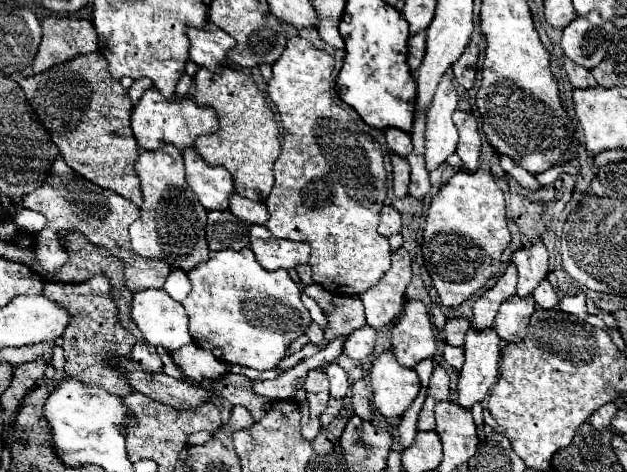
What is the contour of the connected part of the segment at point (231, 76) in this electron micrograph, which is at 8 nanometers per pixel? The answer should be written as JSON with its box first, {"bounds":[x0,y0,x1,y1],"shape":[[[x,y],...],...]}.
{"bounds":[194,67,280,201],"shape":[[[198,67],[194,75],[194,97],[200,105],[214,107],[220,121],[216,133],[196,139],[198,153],[210,165],[222,165],[232,173],[234,191],[238,195],[252,201],[266,201],[274,185],[272,165],[280,155],[280,139],[274,113],[266,105],[254,79],[230,67],[222,67],[218,73]]]}

